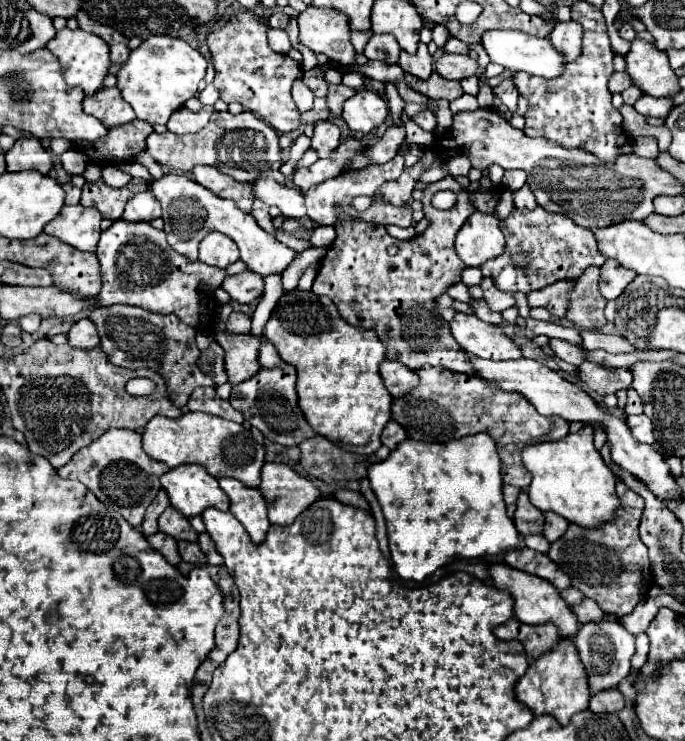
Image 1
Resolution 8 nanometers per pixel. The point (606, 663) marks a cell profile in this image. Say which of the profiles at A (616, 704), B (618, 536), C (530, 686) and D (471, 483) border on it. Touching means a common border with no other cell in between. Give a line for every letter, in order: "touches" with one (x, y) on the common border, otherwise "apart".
A: touches (604, 690)
B: touches (613, 614)
C: touches (582, 665)
D: apart

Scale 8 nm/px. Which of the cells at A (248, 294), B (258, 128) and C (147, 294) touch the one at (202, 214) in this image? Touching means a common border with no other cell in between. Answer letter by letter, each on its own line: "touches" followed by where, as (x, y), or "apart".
A: touches (256, 272)
B: touches (180, 172)
C: touches (175, 249)

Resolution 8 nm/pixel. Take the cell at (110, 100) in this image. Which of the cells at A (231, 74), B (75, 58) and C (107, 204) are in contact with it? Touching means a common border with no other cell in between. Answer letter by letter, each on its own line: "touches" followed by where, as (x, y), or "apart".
A: apart
B: touches (95, 93)
C: apart

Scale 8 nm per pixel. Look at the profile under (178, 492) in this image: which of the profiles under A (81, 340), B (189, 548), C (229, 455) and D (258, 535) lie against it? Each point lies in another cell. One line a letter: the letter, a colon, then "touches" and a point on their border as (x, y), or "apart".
A: apart
B: apart
C: touches (199, 466)
D: touches (224, 493)

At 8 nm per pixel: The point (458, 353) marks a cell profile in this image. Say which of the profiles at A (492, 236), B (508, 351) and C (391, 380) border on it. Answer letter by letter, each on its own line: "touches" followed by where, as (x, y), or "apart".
A: touches (455, 241)
B: touches (455, 339)
C: touches (401, 363)

